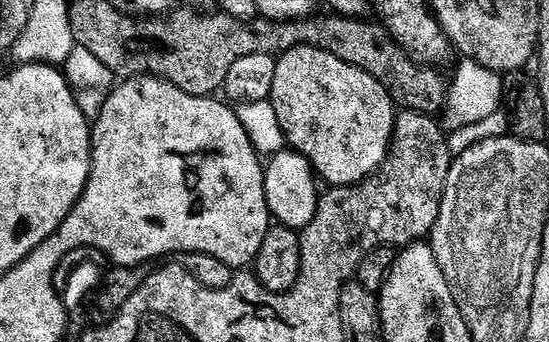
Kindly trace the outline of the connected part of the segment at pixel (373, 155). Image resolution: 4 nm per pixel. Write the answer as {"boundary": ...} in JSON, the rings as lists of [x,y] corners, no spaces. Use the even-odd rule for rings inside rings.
{"boundary":[[[294,47],[291,51],[281,52],[277,56],[277,60],[276,78],[272,81],[272,93],[269,101],[275,107],[276,117],[279,118],[279,123],[285,135],[285,142],[298,154],[306,158],[310,162],[311,167],[314,168],[317,178],[319,180],[327,179],[327,184],[330,187],[352,187],[355,183],[363,183],[365,179],[375,174],[390,153],[390,138],[394,136],[394,121],[396,118],[394,98],[387,93],[384,85],[380,85],[380,81],[376,81],[376,77],[364,73],[364,69],[356,69],[352,65],[340,61],[340,57],[332,57],[332,53],[328,53],[319,47]]]}

